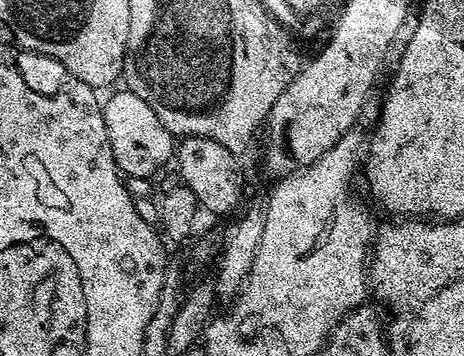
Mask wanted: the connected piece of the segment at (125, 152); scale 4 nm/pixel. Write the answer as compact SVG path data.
M121 90L110 101L102 104L104 126L112 146L112 154L119 172L129 176L153 177L166 163L171 163L176 152L176 140L170 131L156 118L156 110L129 90Z

